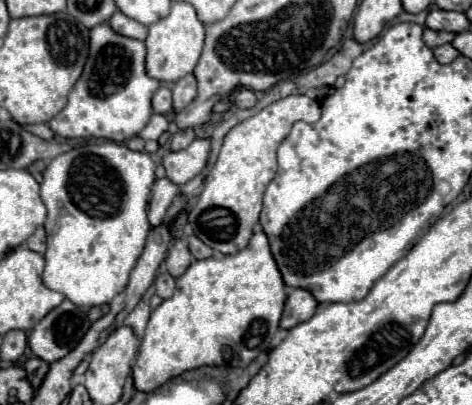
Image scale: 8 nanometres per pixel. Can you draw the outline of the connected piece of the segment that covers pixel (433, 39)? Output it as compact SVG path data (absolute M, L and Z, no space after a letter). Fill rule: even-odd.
M425 28L423 30L423 42L429 46L429 48L437 48L441 44L447 44L447 42L453 42L455 34L449 34L449 32L435 32L435 30L429 30Z

